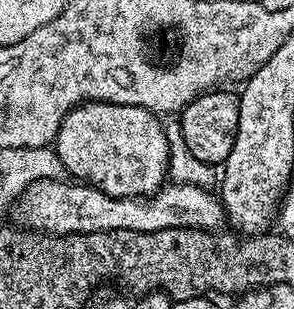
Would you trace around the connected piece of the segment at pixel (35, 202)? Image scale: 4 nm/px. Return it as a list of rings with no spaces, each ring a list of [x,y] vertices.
[[[74,180],[63,181],[42,181],[33,183],[16,199],[18,205],[18,218],[16,218],[17,225],[27,230],[37,230],[43,234],[87,234],[88,232],[112,232],[113,230],[131,230],[132,232],[156,232],[164,228],[192,228],[193,230],[209,230],[211,232],[218,232],[223,229],[226,222],[226,211],[222,209],[222,203],[217,193],[212,193],[209,189],[201,186],[186,186],[184,183],[175,182],[173,184],[163,185],[162,189],[157,190],[155,194],[143,196],[140,198],[117,198],[116,196],[108,196],[104,192],[100,192],[95,186],[88,186],[79,184]]]

